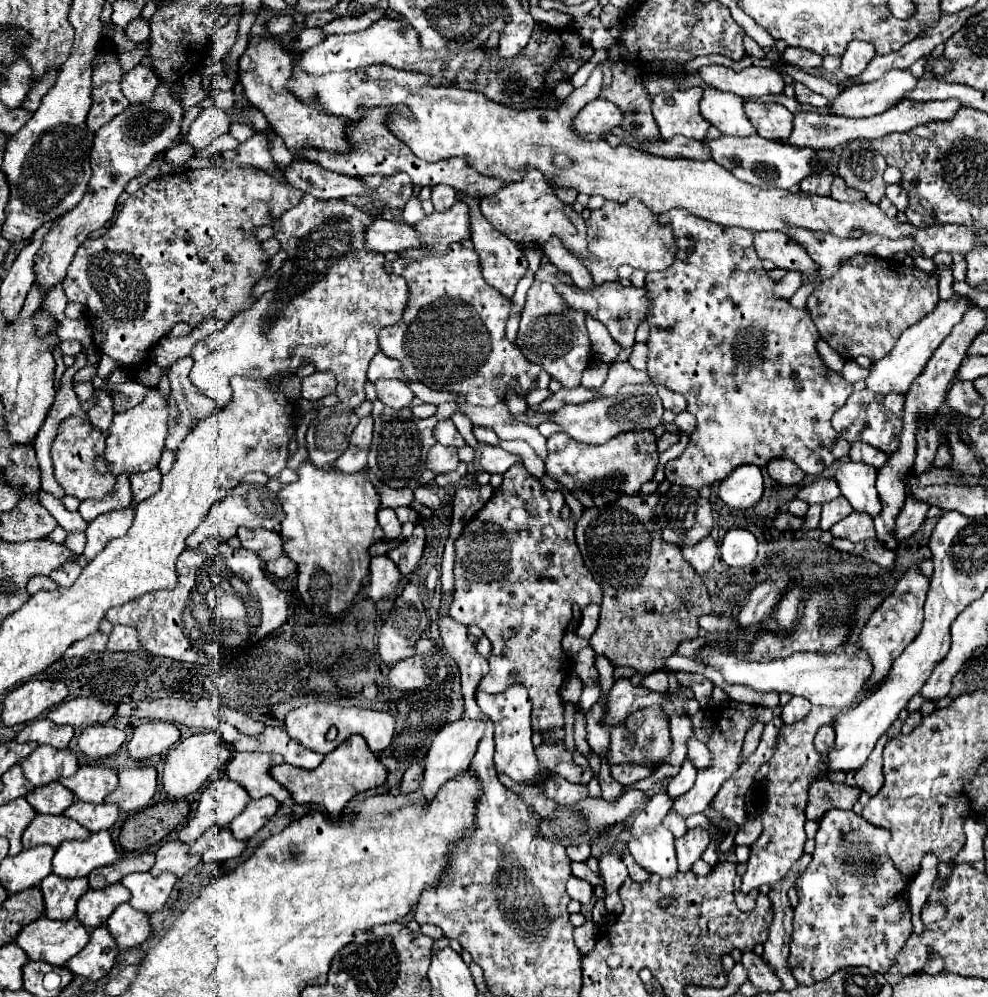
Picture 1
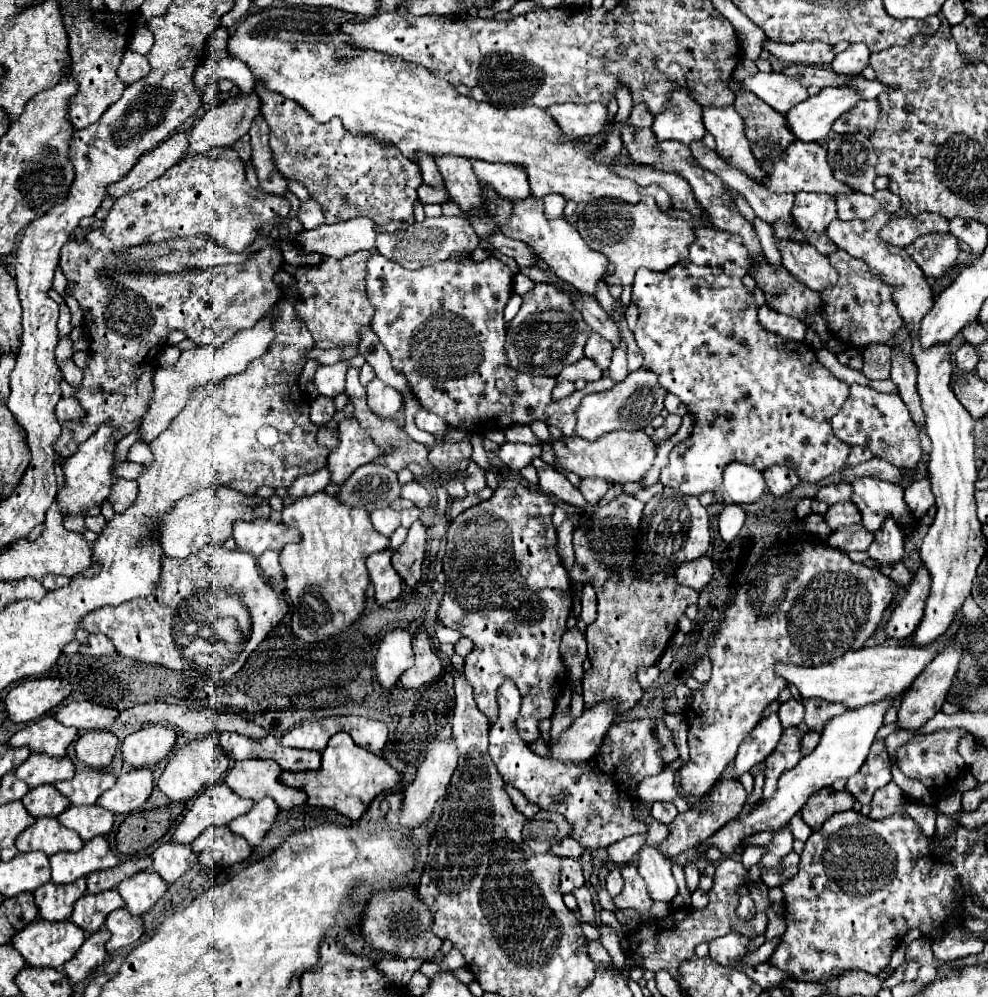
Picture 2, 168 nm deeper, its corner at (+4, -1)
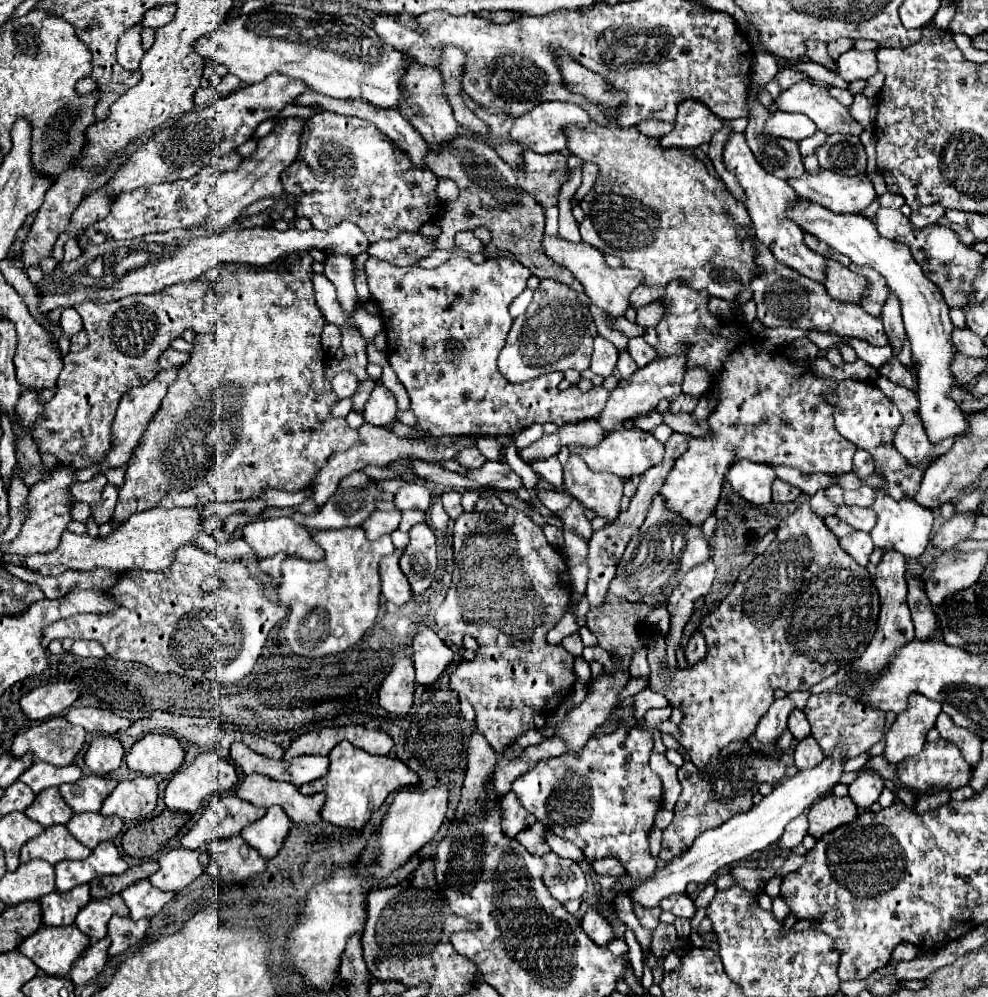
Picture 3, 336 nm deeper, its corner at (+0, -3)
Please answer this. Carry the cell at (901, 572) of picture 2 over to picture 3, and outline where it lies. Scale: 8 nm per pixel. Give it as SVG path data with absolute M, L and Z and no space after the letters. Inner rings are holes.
M909 576L907 586L909 586L907 604L911 610L913 624L915 624L915 636L919 640L925 640L935 628L935 614L933 614L933 608L927 604L923 580L919 576Z

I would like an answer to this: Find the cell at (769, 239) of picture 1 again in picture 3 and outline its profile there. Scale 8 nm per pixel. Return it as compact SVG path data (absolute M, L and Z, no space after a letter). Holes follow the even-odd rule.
M827 260L823 286L827 288L833 300L843 300L843 302L853 302L853 304L857 304L865 292L863 276L851 272L847 266L835 260Z

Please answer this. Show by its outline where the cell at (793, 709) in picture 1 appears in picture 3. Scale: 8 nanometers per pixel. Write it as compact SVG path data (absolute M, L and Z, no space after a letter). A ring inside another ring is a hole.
M795 708L791 712L791 716L789 716L789 730L791 730L795 740L803 740L803 738L809 736L809 722L807 722L803 710Z

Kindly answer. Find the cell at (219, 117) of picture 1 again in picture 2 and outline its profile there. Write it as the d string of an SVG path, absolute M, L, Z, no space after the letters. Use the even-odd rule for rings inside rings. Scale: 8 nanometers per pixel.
M185 132L173 134L169 140L165 140L161 146L155 150L143 154L139 162L127 172L127 178L107 186L107 196L119 198L131 190L139 190L151 180L159 178L169 166L175 166L183 158L183 150L187 150L187 138Z

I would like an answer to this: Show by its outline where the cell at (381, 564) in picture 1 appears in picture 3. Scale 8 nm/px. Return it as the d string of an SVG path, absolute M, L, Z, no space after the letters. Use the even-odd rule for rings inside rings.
M395 550L389 556L381 558L379 564L379 574L381 574L381 594L385 596L387 602L401 606L405 602L409 602L411 598L411 588L409 582L405 578L405 574L399 568L399 558L401 558L403 550Z

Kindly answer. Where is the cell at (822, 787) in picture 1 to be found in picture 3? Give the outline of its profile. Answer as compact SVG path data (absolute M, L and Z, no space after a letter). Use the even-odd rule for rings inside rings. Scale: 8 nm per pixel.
M835 794L819 798L807 812L809 816L809 834L819 840L819 836L831 832L833 828L839 828L843 824L849 824L857 816L855 802L845 796L839 798Z

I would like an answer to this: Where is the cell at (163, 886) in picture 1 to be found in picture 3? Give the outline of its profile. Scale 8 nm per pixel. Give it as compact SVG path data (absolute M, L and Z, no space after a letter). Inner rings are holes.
M139 880L121 892L121 898L131 910L131 920L153 918L173 896L173 892L157 890L149 880Z

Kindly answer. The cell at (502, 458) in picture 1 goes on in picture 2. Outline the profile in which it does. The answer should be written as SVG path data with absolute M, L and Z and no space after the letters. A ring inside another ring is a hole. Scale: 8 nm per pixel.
M503 444L497 452L499 460L509 468L509 470L521 470L531 464L533 458L541 456L543 448L541 444Z

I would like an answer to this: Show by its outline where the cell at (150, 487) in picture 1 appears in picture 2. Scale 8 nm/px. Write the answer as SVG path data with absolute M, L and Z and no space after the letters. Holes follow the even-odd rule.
M115 480L115 486L111 486L111 498L107 498L115 510L115 514L127 510L137 496L137 482L135 480Z

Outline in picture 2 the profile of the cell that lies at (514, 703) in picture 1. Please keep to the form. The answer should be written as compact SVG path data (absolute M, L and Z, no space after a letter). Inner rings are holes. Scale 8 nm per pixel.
M506 679L499 687L497 702L499 718L489 732L489 754L505 784L515 786L529 802L541 806L541 810L563 814L571 826L569 836L581 842L583 848L599 850L631 834L647 832L647 824L637 818L637 812L651 810L651 804L643 802L635 790L643 778L663 770L659 742L653 734L653 720L619 722L607 730L607 738L595 758L581 764L563 764L537 756L519 738L515 720L521 708L521 694L512 680Z

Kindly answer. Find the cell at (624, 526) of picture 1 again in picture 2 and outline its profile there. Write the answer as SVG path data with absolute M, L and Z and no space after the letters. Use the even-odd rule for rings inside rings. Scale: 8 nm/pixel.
M621 494L607 506L595 506L591 518L579 526L573 534L575 564L569 572L573 582L587 582L597 592L597 620L587 626L585 638L589 648L591 670L583 674L583 698L585 710L605 702L607 698L619 698L619 712L633 708L643 690L635 678L639 666L653 666L661 658L667 642L677 632L677 620L685 614L689 604L695 604L699 594L691 588L679 586L671 576L663 584L641 582L629 576L629 562L625 562L625 540L639 526L643 502L633 496Z

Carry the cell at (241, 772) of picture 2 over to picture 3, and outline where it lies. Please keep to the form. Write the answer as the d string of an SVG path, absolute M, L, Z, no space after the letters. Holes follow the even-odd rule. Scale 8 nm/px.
M263 774L243 776L235 794L245 802L251 802L263 808L279 804L293 822L307 822L307 824L313 824L319 820L319 810L325 804L323 794L303 796L297 790L297 786L281 780L273 780Z

